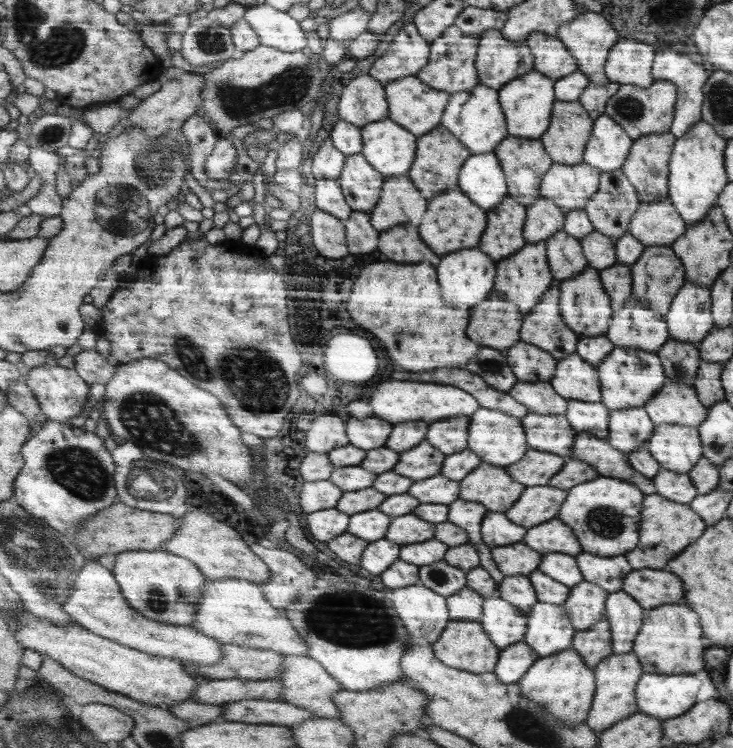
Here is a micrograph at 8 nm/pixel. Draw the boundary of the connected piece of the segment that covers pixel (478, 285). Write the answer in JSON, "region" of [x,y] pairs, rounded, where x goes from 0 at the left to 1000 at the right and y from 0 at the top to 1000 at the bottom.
{"region":[[[652,330],[625,334],[600,344],[598,372],[603,372],[603,393],[608,393],[608,404],[614,404],[614,409],[647,409],[660,404],[674,385],[677,349]]]}

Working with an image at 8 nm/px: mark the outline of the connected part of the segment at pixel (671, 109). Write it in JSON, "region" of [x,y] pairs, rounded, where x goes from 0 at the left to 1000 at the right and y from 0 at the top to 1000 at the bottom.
{"region":[[[892,107],[884,116],[847,112],[843,123],[827,138],[825,152],[839,159],[855,175],[857,182],[870,187],[887,179],[913,178],[922,155],[924,115],[909,107]]]}

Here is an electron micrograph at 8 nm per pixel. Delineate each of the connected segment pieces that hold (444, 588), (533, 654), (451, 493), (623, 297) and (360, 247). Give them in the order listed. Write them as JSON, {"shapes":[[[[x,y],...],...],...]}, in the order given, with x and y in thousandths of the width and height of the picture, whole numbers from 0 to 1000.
{"shapes":[[[[606,749],[572,757],[573,779],[610,799],[636,785],[636,765]]],[[[718,858],[683,869],[682,882],[673,896],[677,906],[689,914],[705,914],[738,877]]],[[[598,634],[581,642],[565,644],[557,660],[578,674],[614,674],[625,666],[625,644],[617,644],[608,636]]],[[[839,352],[819,362],[820,377],[831,398],[836,414],[846,414],[864,396],[864,362],[861,354]]],[[[483,282],[472,294],[468,294],[477,340],[499,340],[517,330],[516,310],[510,307],[505,289],[499,283]]]]}

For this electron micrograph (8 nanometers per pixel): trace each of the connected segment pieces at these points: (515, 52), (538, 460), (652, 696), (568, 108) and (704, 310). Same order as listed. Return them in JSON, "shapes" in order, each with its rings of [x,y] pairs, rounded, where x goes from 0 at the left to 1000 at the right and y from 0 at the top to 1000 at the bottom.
{"shapes":[[[[663,40],[651,67],[655,112],[682,122],[683,115],[731,92],[730,79],[716,56],[696,56],[682,40]]],[[[720,600],[716,610],[705,620],[696,622],[692,630],[715,650],[742,650],[759,631],[765,631],[764,626],[769,626],[774,616],[767,608]]],[[[879,901],[868,921],[869,944],[876,944],[873,953],[907,964],[941,949],[951,939],[952,920],[950,904]]],[[[761,134],[761,142],[754,143],[756,168],[750,168],[750,179],[745,179],[745,184],[737,184],[734,189],[744,195],[754,218],[793,219],[812,159],[790,134]]],[[[936,377],[907,420],[913,445],[928,457],[952,460],[971,441],[969,388]]]]}

